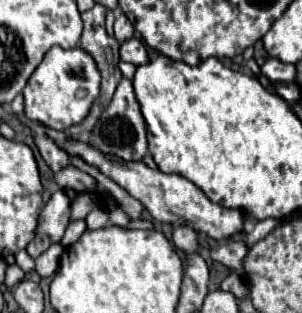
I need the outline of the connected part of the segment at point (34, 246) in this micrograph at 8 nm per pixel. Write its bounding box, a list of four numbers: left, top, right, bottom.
[26,190,70,258]

